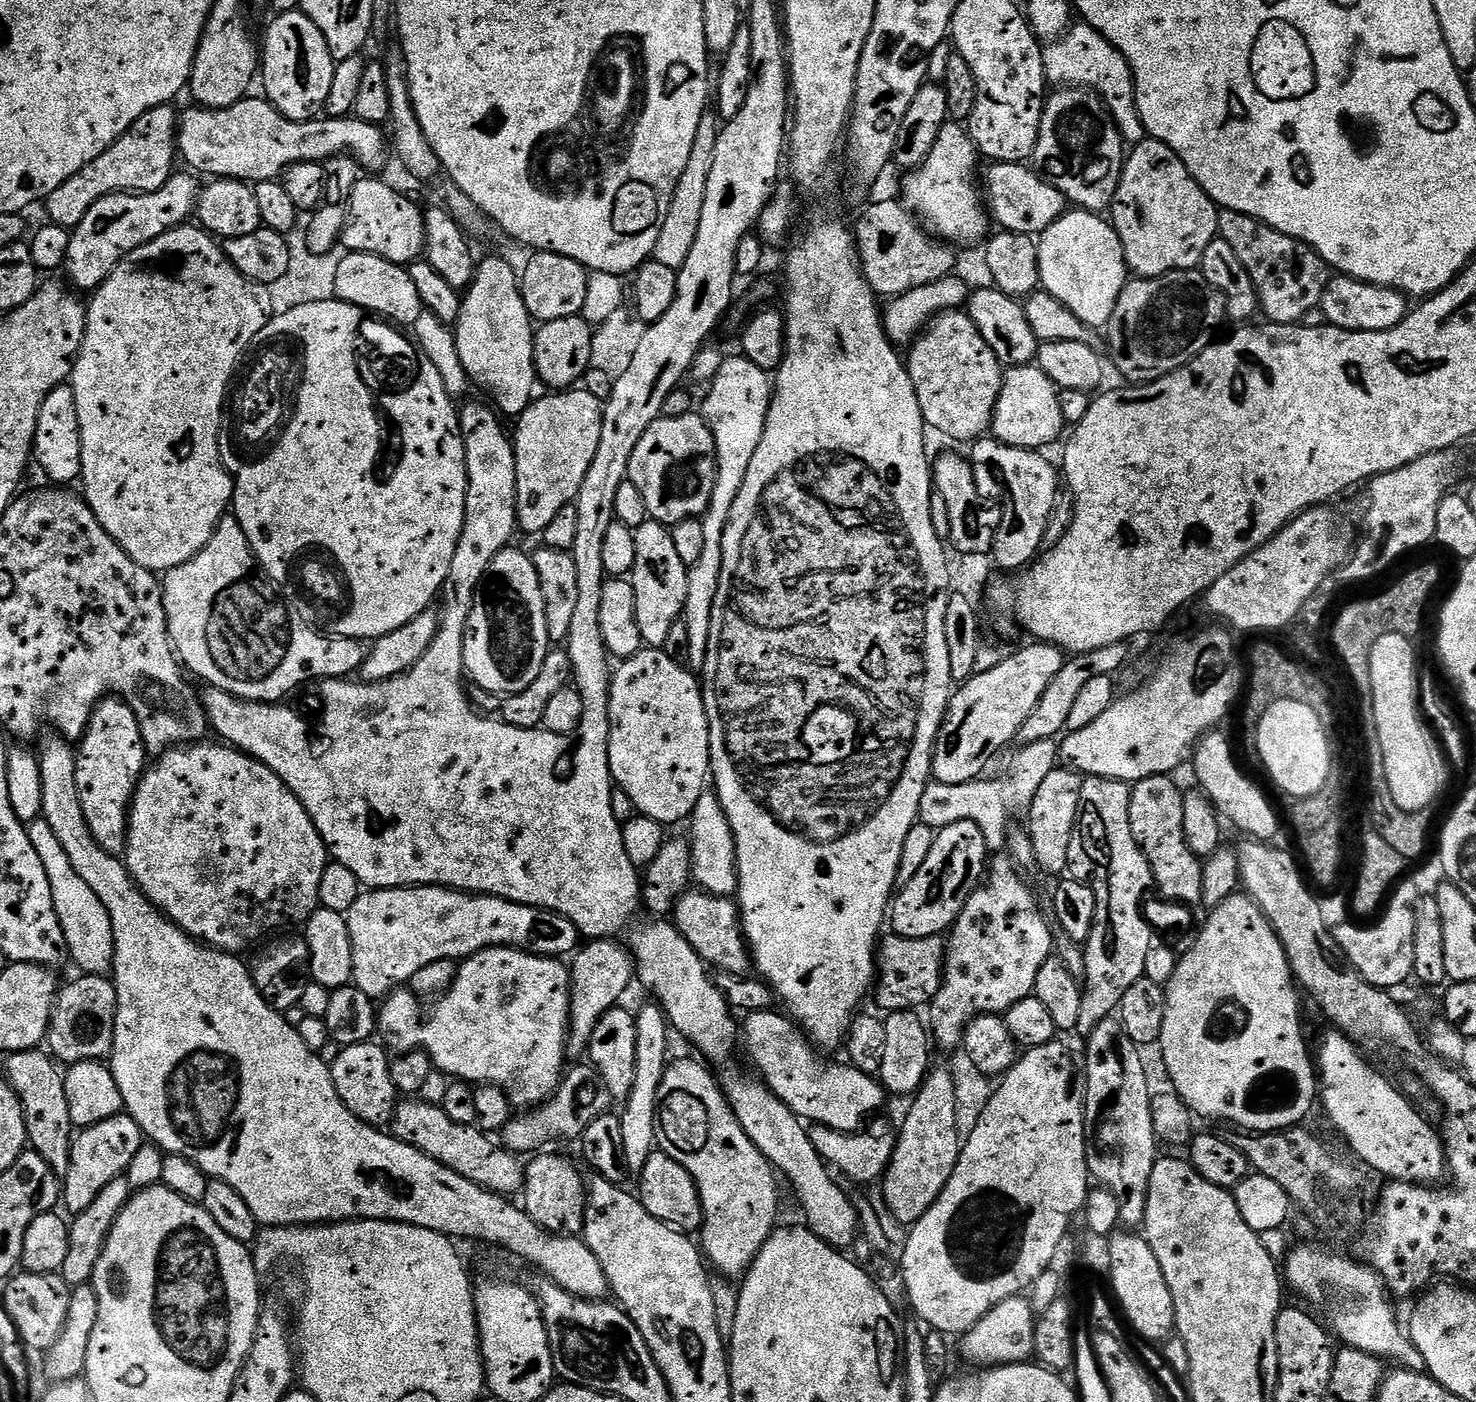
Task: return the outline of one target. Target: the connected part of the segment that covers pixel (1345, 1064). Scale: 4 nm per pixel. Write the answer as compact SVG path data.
M1328 1030L1320 1040L1320 1060L1318 1056L1318 1100L1324 1103L1328 1120L1344 1135L1352 1152L1364 1164L1369 1164L1376 1172L1388 1176L1389 1181L1402 1184L1435 1185L1446 1176L1446 1157L1441 1133L1428 1125L1428 1120L1415 1108L1413 1101L1399 1087L1396 1088L1376 1068L1371 1068L1360 1057L1361 1049L1349 1036L1339 1030Z

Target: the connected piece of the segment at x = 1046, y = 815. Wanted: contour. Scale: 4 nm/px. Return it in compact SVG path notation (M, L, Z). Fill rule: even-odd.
M1057 766L1054 770L1050 770L1042 786L1038 786L1038 794L1034 794L1034 802L1030 802L1028 807L1026 829L1030 841L1033 842L1035 867L1048 876L1060 878L1069 871L1070 842L1074 838L1084 781L1085 777L1076 769Z

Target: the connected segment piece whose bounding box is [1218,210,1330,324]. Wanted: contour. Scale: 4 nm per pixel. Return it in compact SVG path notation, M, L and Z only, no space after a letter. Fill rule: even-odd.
M1220 212L1219 239L1230 242L1238 262L1246 266L1260 299L1260 312L1271 323L1295 324L1303 321L1307 312L1316 312L1330 279L1326 261L1309 244L1282 234L1252 216L1241 212Z

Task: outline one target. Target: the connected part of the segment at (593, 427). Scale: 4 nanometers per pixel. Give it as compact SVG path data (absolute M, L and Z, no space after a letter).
M583 386L571 390L556 390L552 396L533 399L515 421L514 447L516 449L516 522L521 533L539 537L550 526L550 521L566 505L573 503L576 495L585 491L590 466L598 454L598 442L602 442L603 403Z

